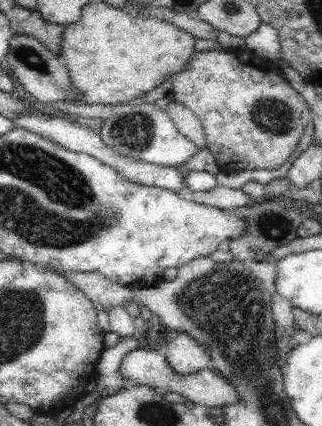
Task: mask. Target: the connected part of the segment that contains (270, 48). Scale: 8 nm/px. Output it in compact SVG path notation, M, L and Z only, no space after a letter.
M261 22L256 27L256 31L244 37L245 48L250 49L252 54L258 57L269 60L271 62L278 62L282 59L281 43L279 42L278 32L276 28Z

